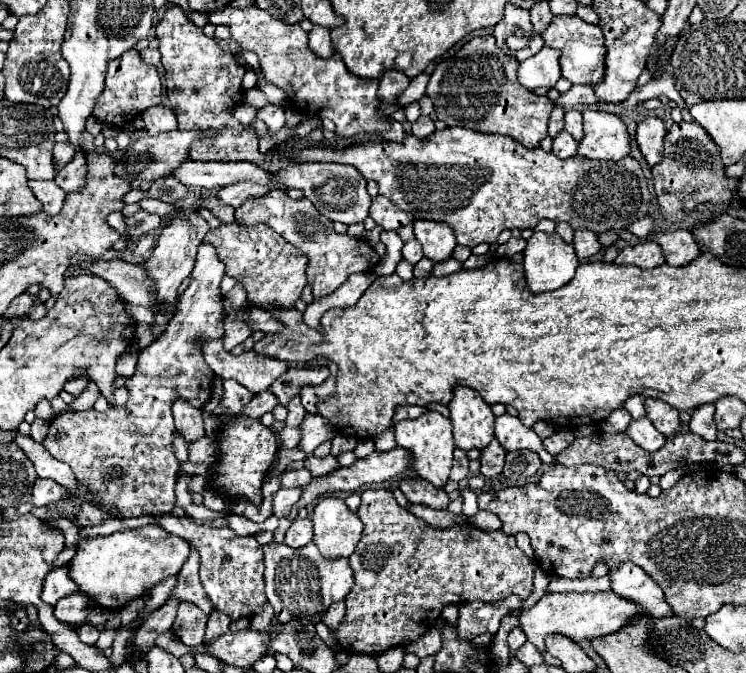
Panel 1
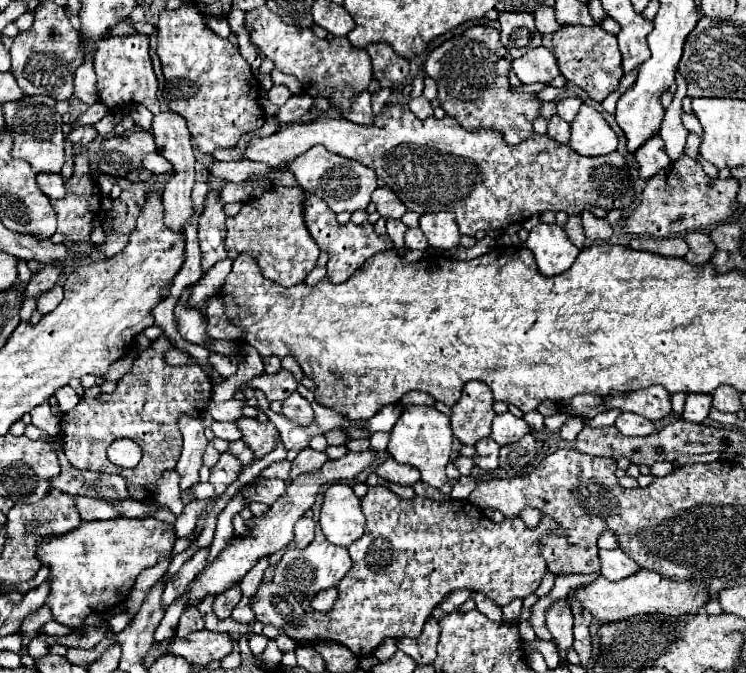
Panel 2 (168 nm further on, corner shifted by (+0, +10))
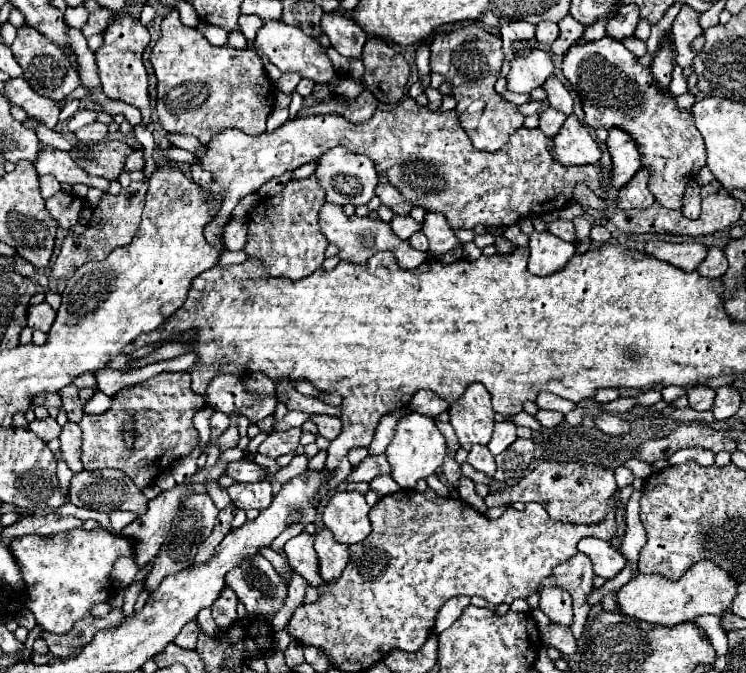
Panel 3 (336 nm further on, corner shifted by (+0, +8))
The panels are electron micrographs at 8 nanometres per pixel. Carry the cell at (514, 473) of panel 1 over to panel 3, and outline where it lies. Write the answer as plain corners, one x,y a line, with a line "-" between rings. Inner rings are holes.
518,438
510,448
506,448
502,454
496,456
494,480
510,482
522,478
532,462
532,454
534,454
532,440

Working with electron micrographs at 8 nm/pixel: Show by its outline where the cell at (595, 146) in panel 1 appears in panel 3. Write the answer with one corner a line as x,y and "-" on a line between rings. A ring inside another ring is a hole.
574,114
566,118
562,130
552,140
552,158
562,164
596,164
602,156
596,140
590,136
588,128
576,120

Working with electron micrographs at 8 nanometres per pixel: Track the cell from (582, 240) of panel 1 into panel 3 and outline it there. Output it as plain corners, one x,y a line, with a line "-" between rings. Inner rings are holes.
554,220
550,224
546,224
546,230
554,236
558,236
560,240
566,240
566,242
574,242
576,238
576,230
574,230
574,224
570,220

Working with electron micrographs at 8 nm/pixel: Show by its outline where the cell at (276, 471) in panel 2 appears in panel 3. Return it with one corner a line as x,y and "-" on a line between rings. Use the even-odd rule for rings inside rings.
240,460
240,462
228,462
224,468
224,474
234,478
236,482
258,482
264,470
252,460

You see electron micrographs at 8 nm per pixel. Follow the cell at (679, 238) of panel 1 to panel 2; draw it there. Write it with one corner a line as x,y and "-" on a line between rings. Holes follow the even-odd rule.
688,232
684,234
684,240
688,244
688,254
684,256
690,264
706,264
714,252
714,246
710,244
708,234
704,232

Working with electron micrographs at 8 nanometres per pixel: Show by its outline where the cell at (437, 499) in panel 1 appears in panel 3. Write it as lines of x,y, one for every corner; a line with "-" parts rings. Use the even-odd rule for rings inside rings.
384,454
366,456
358,466
352,466
352,472
348,474
348,482
370,482
372,478
388,472
390,472
390,466

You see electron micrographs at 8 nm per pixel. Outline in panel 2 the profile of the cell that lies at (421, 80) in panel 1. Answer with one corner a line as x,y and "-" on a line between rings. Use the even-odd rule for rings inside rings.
382,88
378,94
374,94
374,96
372,96
372,112
374,112
374,114
380,114
382,108
388,104
388,100
390,100
390,96
392,96
394,92
396,92
394,88

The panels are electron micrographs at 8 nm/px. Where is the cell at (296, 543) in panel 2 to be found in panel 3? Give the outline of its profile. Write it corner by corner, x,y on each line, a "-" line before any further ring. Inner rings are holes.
302,532
286,542
284,552
288,558
288,564
294,568
296,574
300,574
308,586
320,586
324,580
318,574
318,556
314,554
314,536
308,532

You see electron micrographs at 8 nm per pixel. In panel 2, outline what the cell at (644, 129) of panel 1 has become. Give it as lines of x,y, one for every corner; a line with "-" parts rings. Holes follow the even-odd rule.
660,134
650,136
636,152
634,158
640,164
640,178
648,180
648,176
654,176
656,172
660,172
664,166
670,164
670,158
666,154
664,148
664,140
660,138

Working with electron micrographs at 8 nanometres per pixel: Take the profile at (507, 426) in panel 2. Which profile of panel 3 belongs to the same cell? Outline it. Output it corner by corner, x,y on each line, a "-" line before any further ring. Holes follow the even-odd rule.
498,422
494,426
494,434
492,434
492,440
488,444
490,452
496,456
500,452
504,452
512,442
516,440
516,426
512,422

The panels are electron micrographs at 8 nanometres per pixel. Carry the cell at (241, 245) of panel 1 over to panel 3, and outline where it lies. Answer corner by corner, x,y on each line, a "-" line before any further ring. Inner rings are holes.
316,176
304,180
290,180
284,190
272,198
264,198
248,216
248,242
244,252
248,256
260,258
272,276
284,276
290,280
300,280
318,270
324,262
324,252
328,240
322,236
318,214
324,200
324,190
320,188

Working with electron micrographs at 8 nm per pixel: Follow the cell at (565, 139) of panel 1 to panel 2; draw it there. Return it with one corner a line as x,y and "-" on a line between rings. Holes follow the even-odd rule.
552,116
548,120
548,136
558,144
570,144
570,124
560,116

